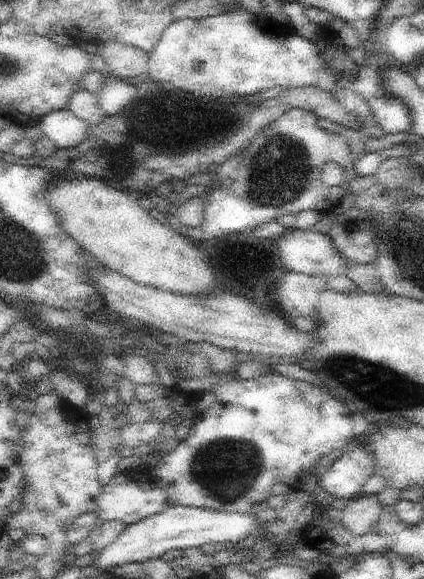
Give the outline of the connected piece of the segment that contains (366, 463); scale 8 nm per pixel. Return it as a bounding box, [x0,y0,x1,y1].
[319,445,376,498]

